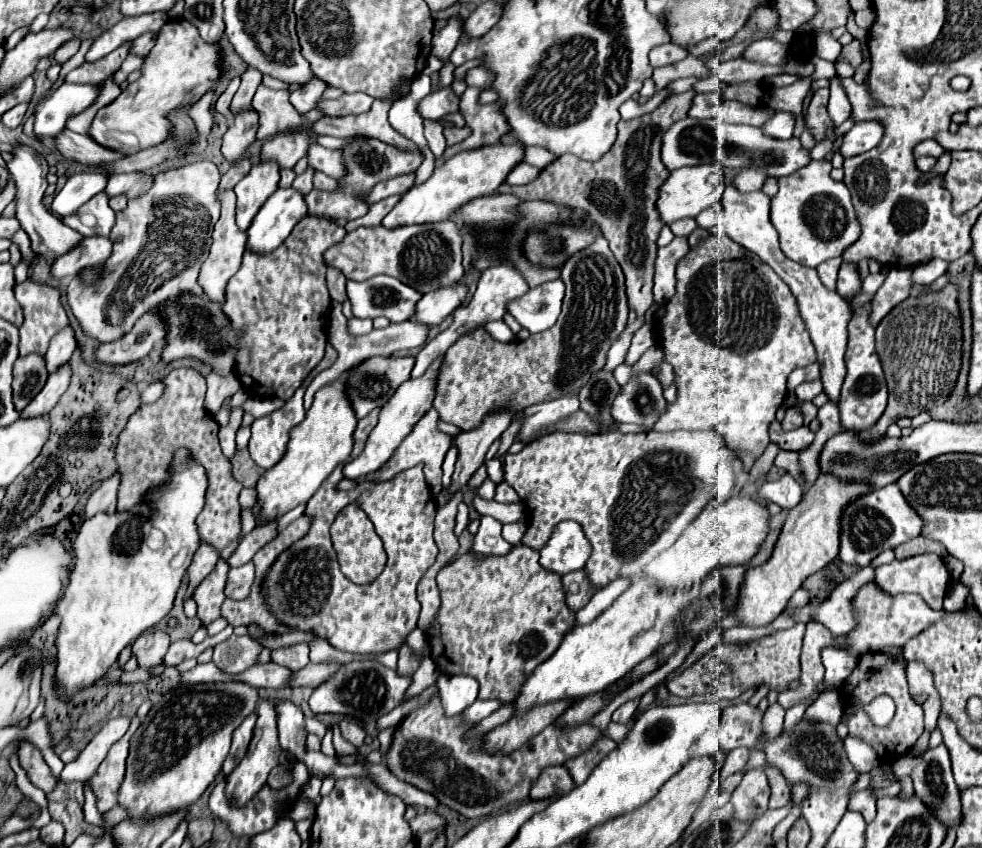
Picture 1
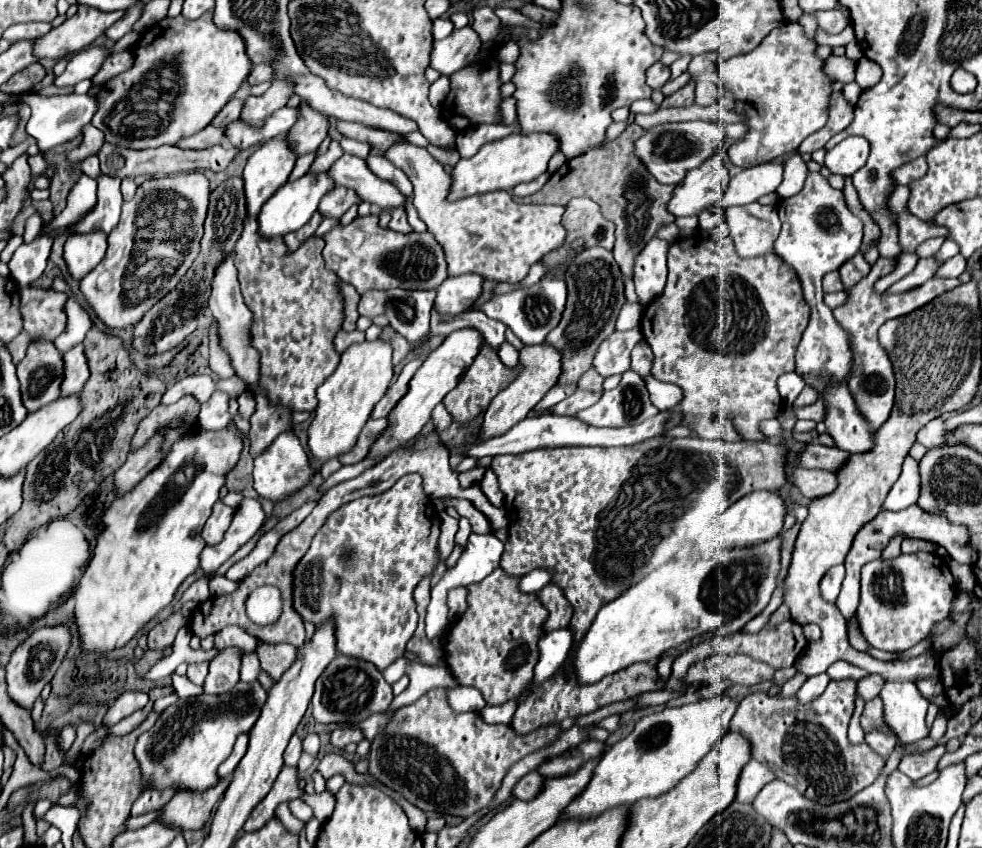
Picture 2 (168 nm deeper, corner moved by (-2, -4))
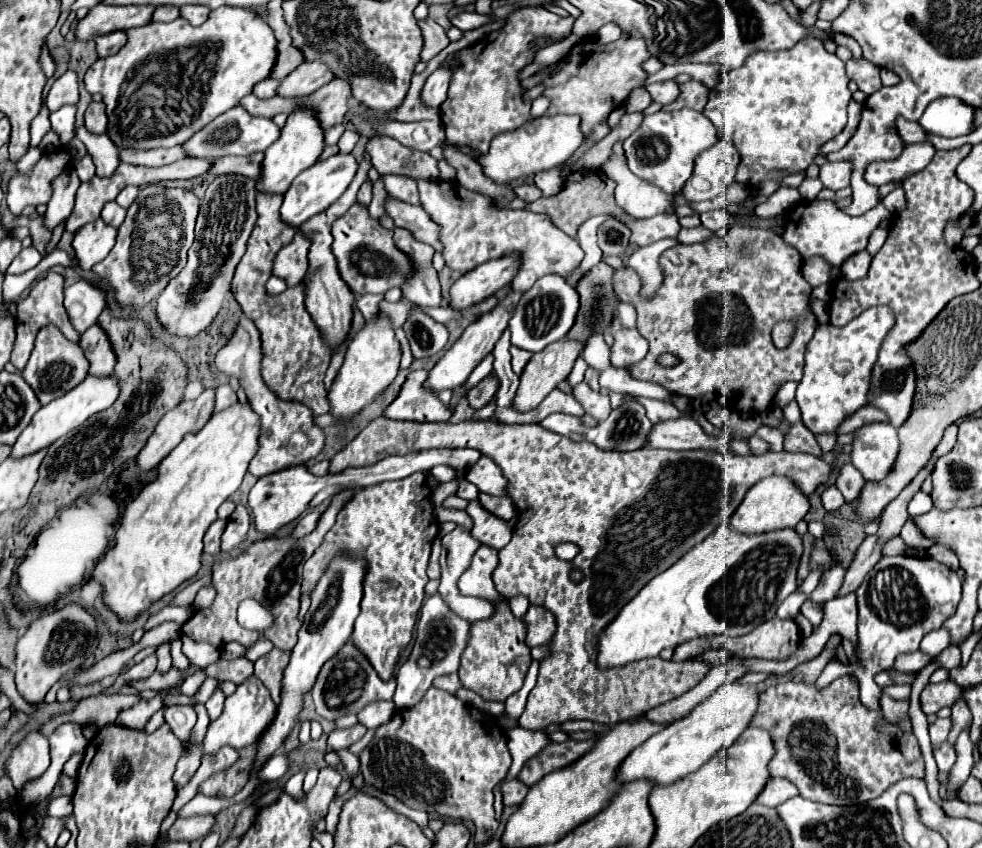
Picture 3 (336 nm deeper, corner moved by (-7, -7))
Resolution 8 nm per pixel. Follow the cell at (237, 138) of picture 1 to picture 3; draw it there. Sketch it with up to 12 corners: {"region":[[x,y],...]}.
{"region":[[319,60],[303,62],[277,88],[277,96],[307,96],[329,84]]}

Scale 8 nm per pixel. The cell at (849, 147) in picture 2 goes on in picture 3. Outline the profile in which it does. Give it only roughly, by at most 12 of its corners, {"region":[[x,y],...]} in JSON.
{"region":[[825,162],[819,178],[825,188],[849,186],[851,162]]}

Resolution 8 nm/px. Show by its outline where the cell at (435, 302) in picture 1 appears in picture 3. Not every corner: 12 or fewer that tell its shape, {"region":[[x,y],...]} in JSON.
{"region":[[513,254],[473,268],[451,286],[449,306],[475,306],[513,280]]}

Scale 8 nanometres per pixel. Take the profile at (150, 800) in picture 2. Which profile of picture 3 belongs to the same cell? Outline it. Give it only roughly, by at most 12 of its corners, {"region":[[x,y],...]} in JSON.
{"region":[[199,752],[181,756],[173,776],[177,790],[197,772]]}

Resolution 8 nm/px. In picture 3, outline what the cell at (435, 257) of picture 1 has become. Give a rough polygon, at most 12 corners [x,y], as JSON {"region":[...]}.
{"region":[[353,204],[333,222],[333,254],[355,296],[415,274],[393,232]]}

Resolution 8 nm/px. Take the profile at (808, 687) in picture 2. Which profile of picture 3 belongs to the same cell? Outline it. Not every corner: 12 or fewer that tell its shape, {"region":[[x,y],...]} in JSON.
{"region":[[885,556],[857,590],[859,662],[829,662],[815,686],[855,674],[875,730],[879,670],[919,650],[955,614],[961,580],[919,556]]}

